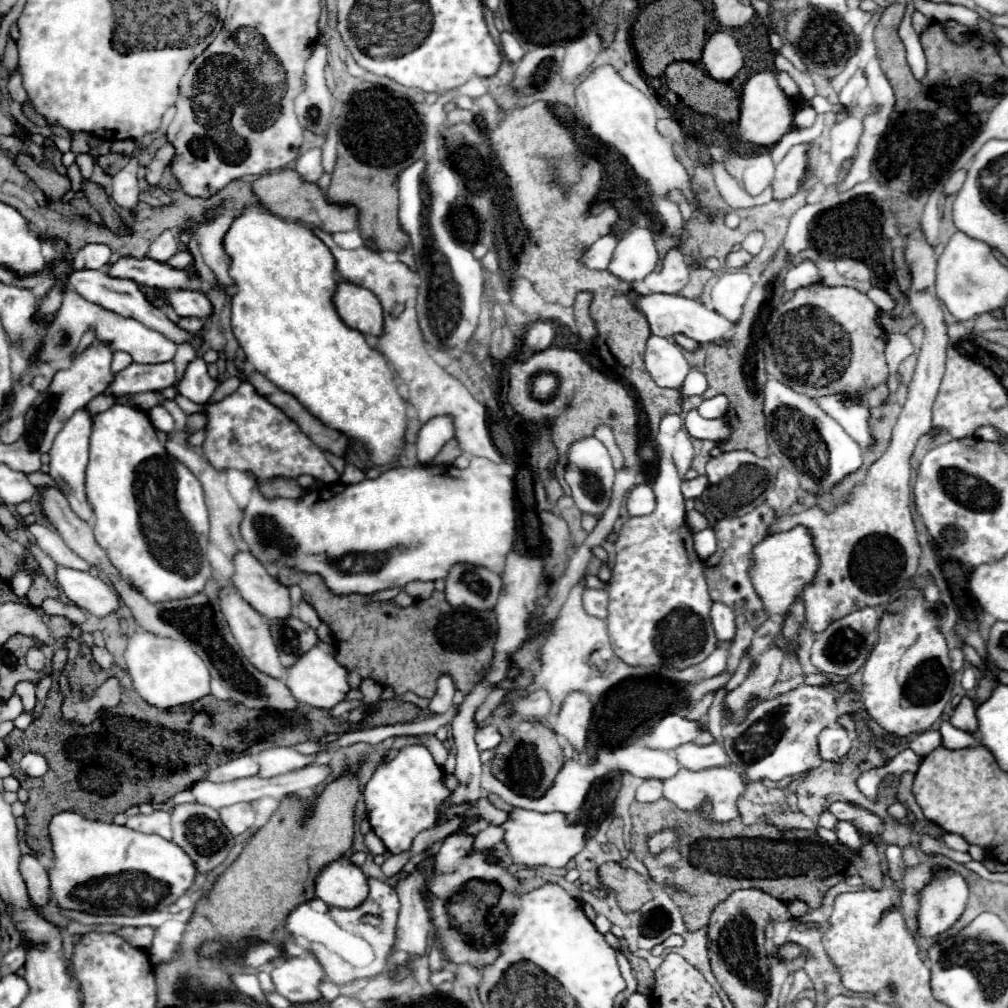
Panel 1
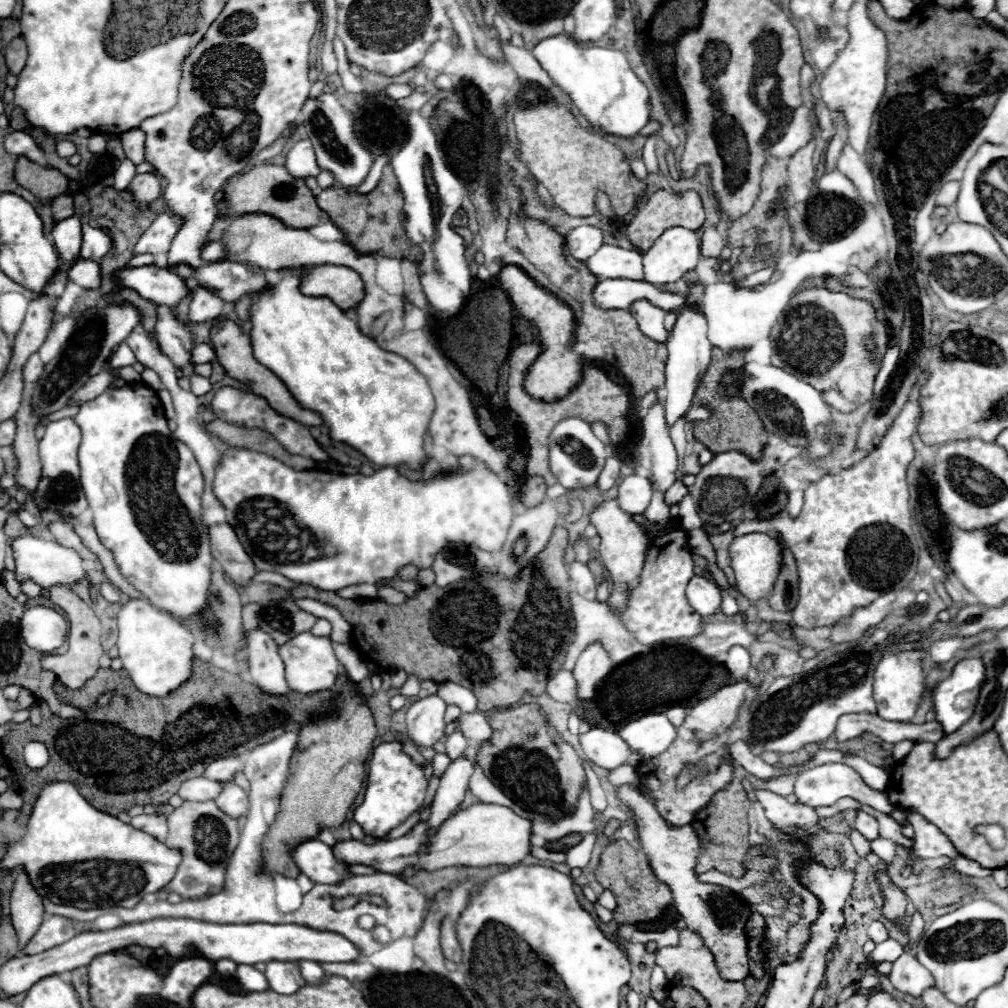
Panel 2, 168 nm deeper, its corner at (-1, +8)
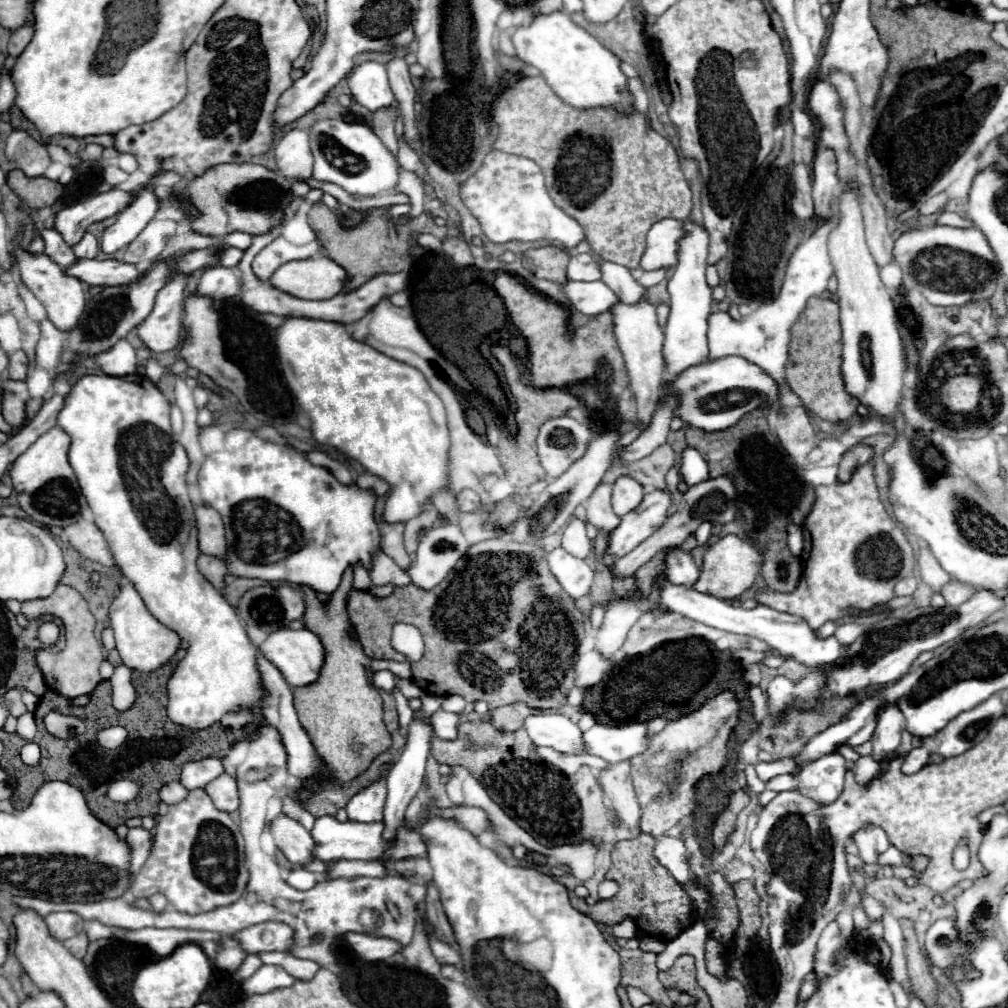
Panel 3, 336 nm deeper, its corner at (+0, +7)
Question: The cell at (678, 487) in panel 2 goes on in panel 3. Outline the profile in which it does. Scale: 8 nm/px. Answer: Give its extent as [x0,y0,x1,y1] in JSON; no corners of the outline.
[604,491,672,565]

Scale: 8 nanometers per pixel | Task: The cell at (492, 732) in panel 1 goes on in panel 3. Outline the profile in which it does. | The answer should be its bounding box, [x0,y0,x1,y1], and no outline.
[430,707,470,739]

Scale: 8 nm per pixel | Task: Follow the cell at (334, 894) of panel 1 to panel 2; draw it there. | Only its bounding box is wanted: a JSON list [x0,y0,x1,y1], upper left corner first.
[291,838,349,884]

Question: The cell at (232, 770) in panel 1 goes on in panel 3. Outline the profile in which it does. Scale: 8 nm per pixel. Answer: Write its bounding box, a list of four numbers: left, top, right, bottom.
[180,759,224,789]

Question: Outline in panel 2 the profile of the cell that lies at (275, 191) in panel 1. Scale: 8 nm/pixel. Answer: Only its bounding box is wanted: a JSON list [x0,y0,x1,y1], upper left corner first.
[217,162,329,228]

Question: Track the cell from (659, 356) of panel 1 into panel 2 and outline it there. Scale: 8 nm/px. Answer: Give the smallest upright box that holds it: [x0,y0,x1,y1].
[629,300,669,342]

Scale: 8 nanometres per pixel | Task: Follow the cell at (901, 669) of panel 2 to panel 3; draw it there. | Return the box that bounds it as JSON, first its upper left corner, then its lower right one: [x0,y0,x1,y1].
[872,703,904,761]

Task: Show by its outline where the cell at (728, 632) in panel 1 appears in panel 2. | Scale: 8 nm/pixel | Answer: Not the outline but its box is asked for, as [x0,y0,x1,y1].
[687,576,721,616]

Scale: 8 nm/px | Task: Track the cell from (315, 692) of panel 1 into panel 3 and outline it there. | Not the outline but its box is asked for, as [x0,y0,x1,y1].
[260,629,324,687]

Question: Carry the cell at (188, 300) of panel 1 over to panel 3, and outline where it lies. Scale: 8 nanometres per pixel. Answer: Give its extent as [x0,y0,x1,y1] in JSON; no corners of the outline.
[66,259,146,287]

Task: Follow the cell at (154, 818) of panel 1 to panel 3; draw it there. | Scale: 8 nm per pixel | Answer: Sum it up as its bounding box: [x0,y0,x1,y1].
[126,827,152,875]

